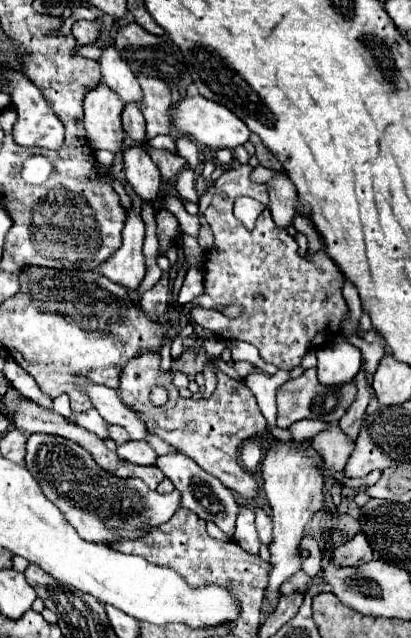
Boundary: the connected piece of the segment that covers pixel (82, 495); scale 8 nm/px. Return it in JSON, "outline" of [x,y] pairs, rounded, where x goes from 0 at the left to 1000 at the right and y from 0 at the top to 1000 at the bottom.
{"outline":[[[71,682],[61,729],[105,773],[153,801],[158,813],[207,848],[265,851],[290,842],[338,842],[358,826],[411,817],[440,792],[431,766],[392,776],[358,766],[343,751],[294,751],[255,741],[207,704],[139,682]]]}

